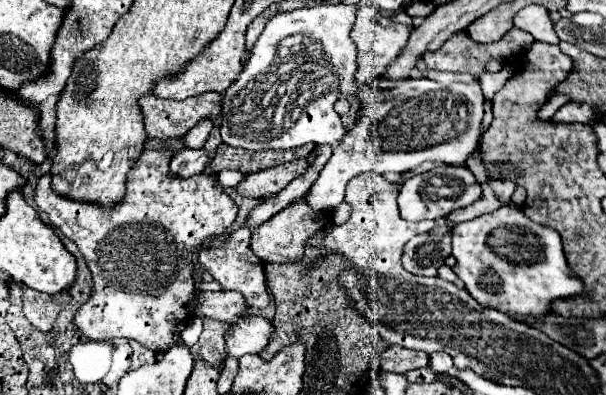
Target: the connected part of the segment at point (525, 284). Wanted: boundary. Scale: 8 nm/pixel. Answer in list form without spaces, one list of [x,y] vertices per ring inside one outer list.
[[[500,207],[472,221],[458,223],[452,231],[452,255],[458,261],[454,271],[464,281],[466,291],[484,307],[498,309],[516,321],[542,315],[550,311],[554,299],[572,297],[582,291],[582,281],[566,265],[560,235],[550,227],[532,223],[518,207]]]

